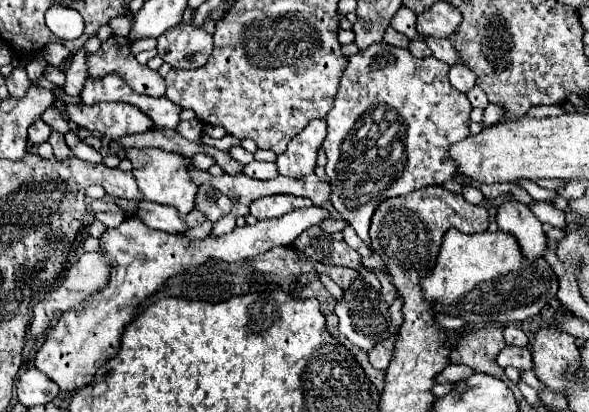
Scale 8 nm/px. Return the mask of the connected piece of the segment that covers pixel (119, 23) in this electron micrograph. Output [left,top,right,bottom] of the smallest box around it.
[108,17,130,35]

